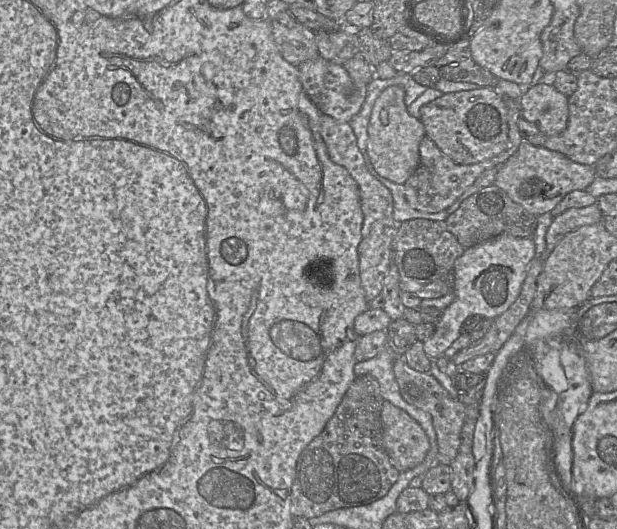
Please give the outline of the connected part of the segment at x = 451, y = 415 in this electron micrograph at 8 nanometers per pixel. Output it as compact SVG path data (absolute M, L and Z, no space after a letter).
M398 356L394 362L394 373L403 399L432 416L437 435L438 463L450 465L460 452L461 431L465 419L466 405L458 398L453 398L432 374L411 368L402 356Z

